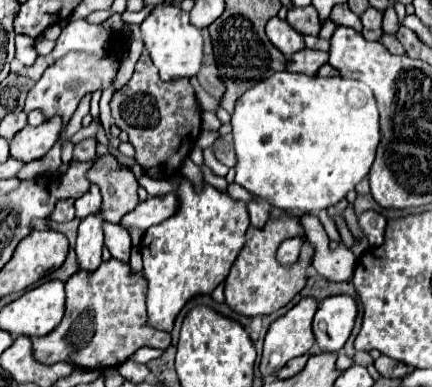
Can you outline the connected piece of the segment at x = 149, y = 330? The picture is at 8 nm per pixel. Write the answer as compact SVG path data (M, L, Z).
M114 257L102 261L92 273L74 273L66 281L66 315L50 335L32 339L34 357L46 365L70 359L84 369L106 369L124 363L144 345L166 349L172 341L170 333L148 325L146 291L144 273L132 273L130 263Z

